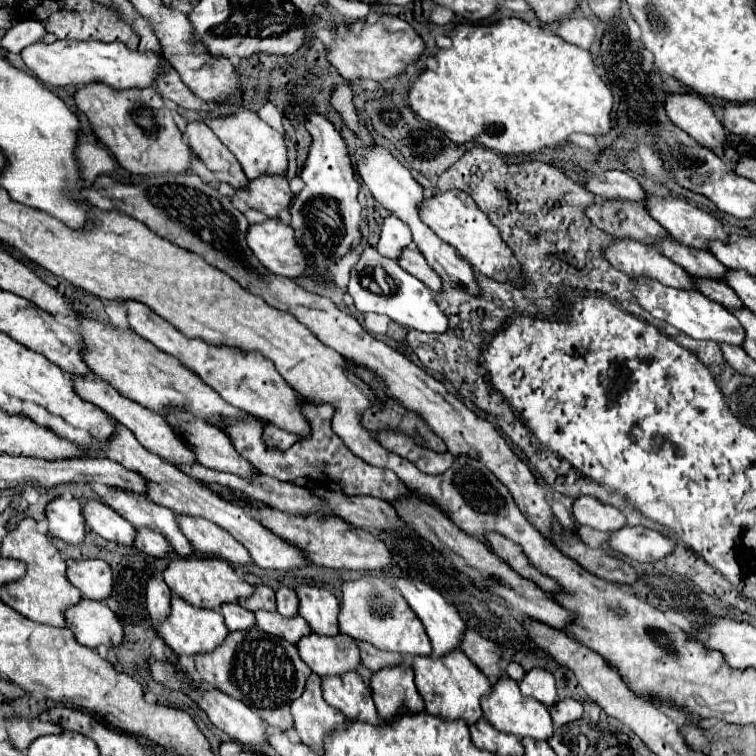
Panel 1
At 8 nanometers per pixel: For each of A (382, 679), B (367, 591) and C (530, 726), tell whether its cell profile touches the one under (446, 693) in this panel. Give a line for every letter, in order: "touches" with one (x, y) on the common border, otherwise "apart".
A: touches (417, 688)
B: touches (422, 655)
C: touches (485, 696)

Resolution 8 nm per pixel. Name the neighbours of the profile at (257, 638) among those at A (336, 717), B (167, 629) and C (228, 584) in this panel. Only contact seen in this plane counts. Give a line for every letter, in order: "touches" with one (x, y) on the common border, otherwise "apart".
A: touches (297, 697)
B: touches (215, 648)
C: apart

